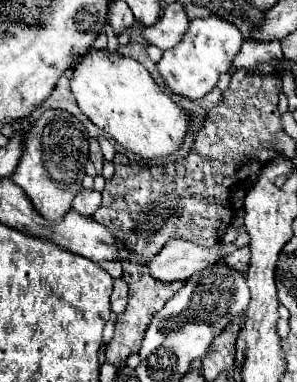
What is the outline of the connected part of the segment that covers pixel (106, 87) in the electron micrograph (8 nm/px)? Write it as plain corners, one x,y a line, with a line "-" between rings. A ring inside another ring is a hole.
89,50
69,68
71,92
81,112
125,150
141,158
159,158
175,152
191,124
189,116
161,90
141,62
109,50

